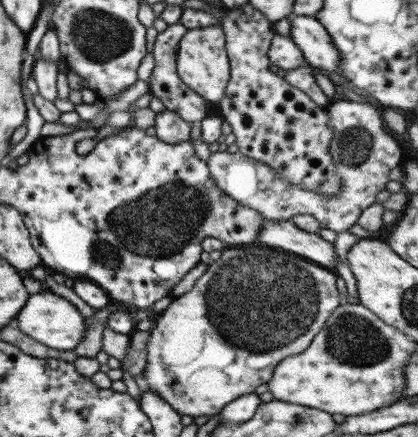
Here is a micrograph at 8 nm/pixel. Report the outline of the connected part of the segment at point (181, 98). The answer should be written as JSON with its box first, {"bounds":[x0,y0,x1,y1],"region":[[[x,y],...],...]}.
{"bounds":[147,23,214,124],"region":[[[176,23],[168,25],[162,32],[157,33],[153,43],[149,46],[154,66],[151,68],[147,85],[149,86],[149,92],[163,104],[166,111],[175,112],[182,120],[191,124],[201,121],[214,109],[214,106],[198,96],[191,88],[188,88],[178,78],[175,71],[176,49],[178,48],[180,37],[186,30],[185,26]]]}

